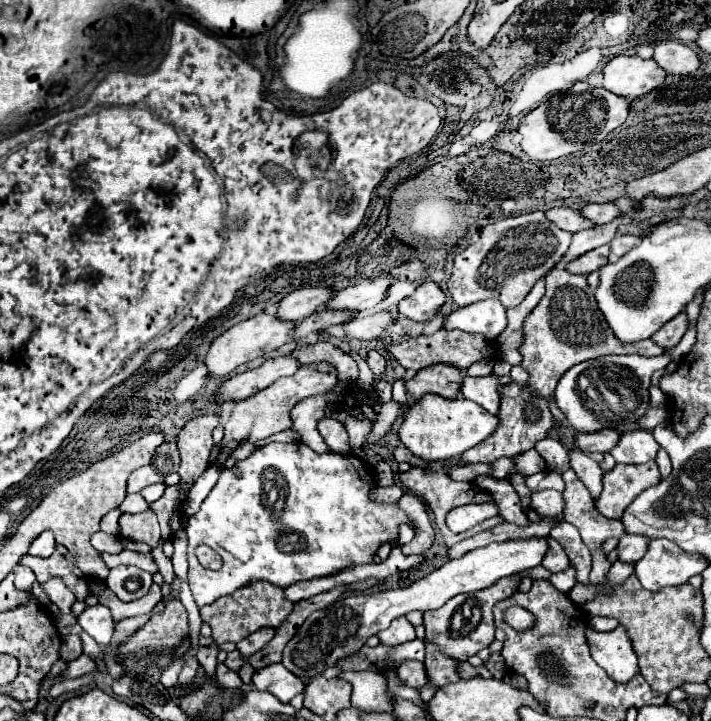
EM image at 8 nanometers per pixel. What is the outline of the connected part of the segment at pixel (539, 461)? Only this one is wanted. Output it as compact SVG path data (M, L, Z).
M532 448L532 450L526 450L522 454L518 454L518 458L514 458L514 470L510 472L512 474L520 474L520 476L530 476L530 474L536 474L536 472L542 472L546 470L546 462L544 458Z

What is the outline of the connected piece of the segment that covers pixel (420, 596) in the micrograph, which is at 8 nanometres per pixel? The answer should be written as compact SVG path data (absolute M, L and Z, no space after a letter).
M546 536L528 538L528 540L494 542L484 548L476 548L464 554L462 558L446 562L440 570L416 580L410 586L404 586L398 590L382 590L374 594L354 594L354 596L340 598L334 604L322 610L316 610L314 614L306 618L306 622L296 630L296 634L290 638L290 642L282 650L282 664L300 680L308 682L320 676L328 666L334 666L338 660L350 654L356 654L370 636L378 634L380 630L386 630L392 620L406 616L412 610L420 610L420 612L436 610L456 594L476 592L496 584L504 576L512 576L528 568L534 568L542 562L546 552L548 552Z

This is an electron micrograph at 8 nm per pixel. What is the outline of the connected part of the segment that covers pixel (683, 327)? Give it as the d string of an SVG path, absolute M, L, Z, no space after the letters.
M680 312L680 314L674 316L670 322L666 322L666 324L652 336L652 340L658 342L662 348L670 350L670 348L674 348L674 346L682 340L682 336L684 336L686 330L688 330L688 318L686 318L686 312Z

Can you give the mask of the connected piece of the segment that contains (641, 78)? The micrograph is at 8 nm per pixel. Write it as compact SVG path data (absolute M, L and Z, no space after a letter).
M616 56L604 68L604 88L628 100L636 100L662 86L666 72L640 56Z

